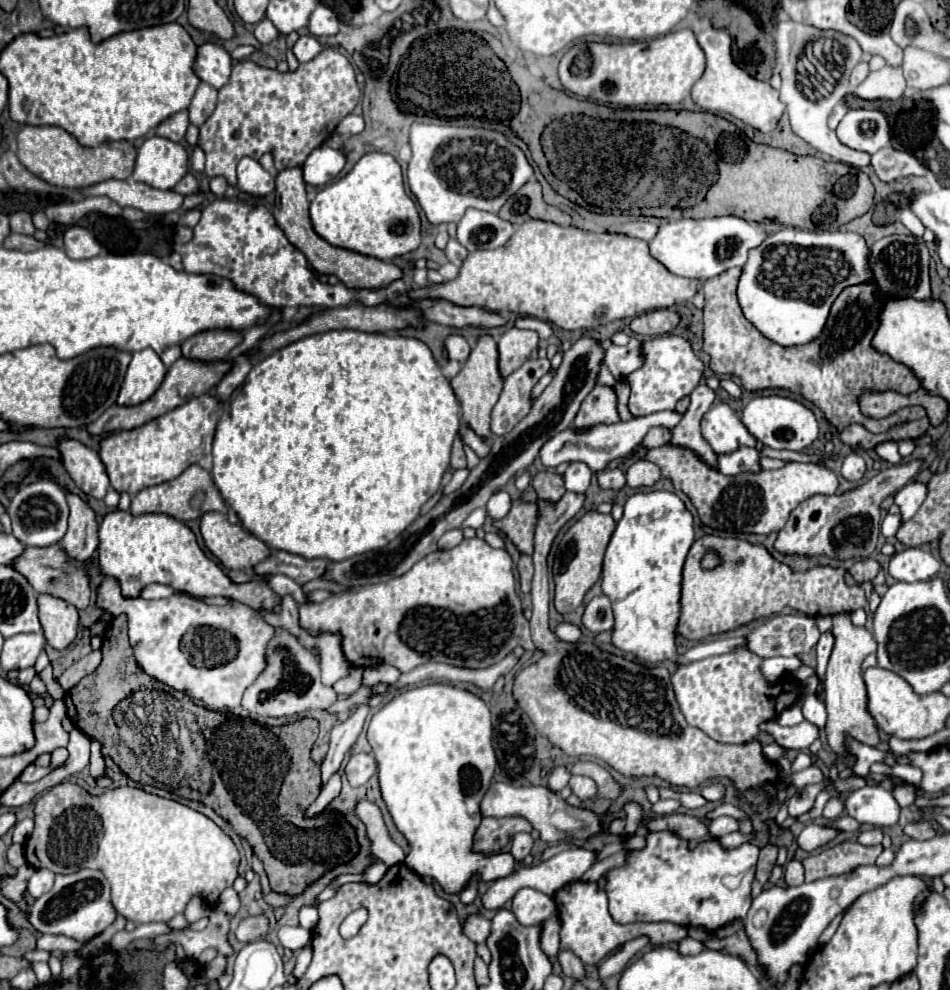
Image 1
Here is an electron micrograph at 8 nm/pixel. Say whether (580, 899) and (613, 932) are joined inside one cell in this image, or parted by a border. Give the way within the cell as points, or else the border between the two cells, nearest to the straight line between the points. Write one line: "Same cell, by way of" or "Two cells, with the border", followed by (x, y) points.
Same cell, by way of (594, 913)

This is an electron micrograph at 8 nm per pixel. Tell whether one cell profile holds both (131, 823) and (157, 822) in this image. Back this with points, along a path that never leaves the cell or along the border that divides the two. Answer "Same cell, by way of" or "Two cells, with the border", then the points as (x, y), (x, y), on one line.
Same cell, by way of (144, 817)

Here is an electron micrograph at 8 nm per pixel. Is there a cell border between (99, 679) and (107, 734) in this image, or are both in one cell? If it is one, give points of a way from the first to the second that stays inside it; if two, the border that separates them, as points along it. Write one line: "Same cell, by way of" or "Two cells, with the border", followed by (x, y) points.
Same cell, by way of (103, 719)

